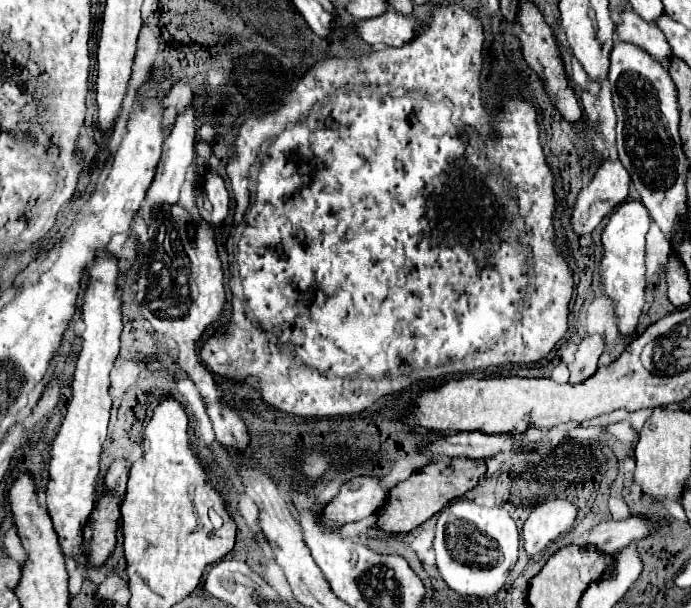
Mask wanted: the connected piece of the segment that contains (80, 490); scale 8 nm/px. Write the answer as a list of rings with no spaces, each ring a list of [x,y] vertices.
[[[99,254],[89,268],[89,282],[83,302],[85,332],[81,336],[83,346],[77,360],[75,378],[71,384],[73,398],[67,408],[67,416],[61,430],[53,442],[51,464],[49,464],[49,484],[47,484],[47,510],[53,520],[55,532],[59,534],[63,552],[71,554],[75,546],[83,542],[83,528],[95,504],[95,480],[99,472],[99,454],[107,438],[109,422],[109,372],[119,354],[119,336],[123,332],[121,322],[121,300],[119,300],[119,262],[113,254]]]

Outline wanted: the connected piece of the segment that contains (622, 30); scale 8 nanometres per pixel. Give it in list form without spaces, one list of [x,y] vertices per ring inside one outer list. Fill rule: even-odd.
[[[633,10],[621,12],[621,24],[619,24],[617,32],[623,42],[639,46],[655,62],[661,62],[661,64],[671,62],[673,50],[665,38],[665,34],[655,24],[643,22],[643,18],[639,18],[639,14],[635,14]]]

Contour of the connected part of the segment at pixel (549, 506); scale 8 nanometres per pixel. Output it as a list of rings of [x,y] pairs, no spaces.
[[[545,500],[533,508],[523,524],[521,538],[529,556],[539,554],[551,540],[569,532],[577,518],[577,508],[569,500]]]

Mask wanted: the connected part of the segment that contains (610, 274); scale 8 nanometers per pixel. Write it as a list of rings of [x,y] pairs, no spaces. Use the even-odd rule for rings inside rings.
[[[637,200],[623,202],[609,218],[603,230],[601,286],[613,302],[613,314],[621,336],[631,336],[637,328],[641,308],[645,304],[645,234],[649,230],[649,212]]]

